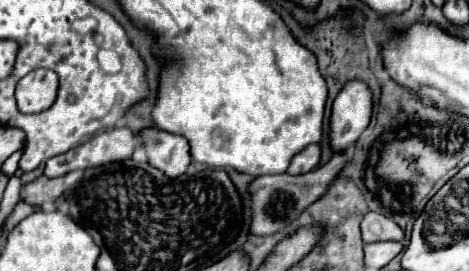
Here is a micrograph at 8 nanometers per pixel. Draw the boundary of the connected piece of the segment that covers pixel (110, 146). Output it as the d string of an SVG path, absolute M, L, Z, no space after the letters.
M115 127L111 131L103 131L103 133L95 135L87 143L71 149L63 155L51 157L45 163L45 175L49 179L53 179L53 177L63 177L75 169L99 167L105 163L121 161L121 159L131 157L133 149L135 149L133 131L127 127Z

